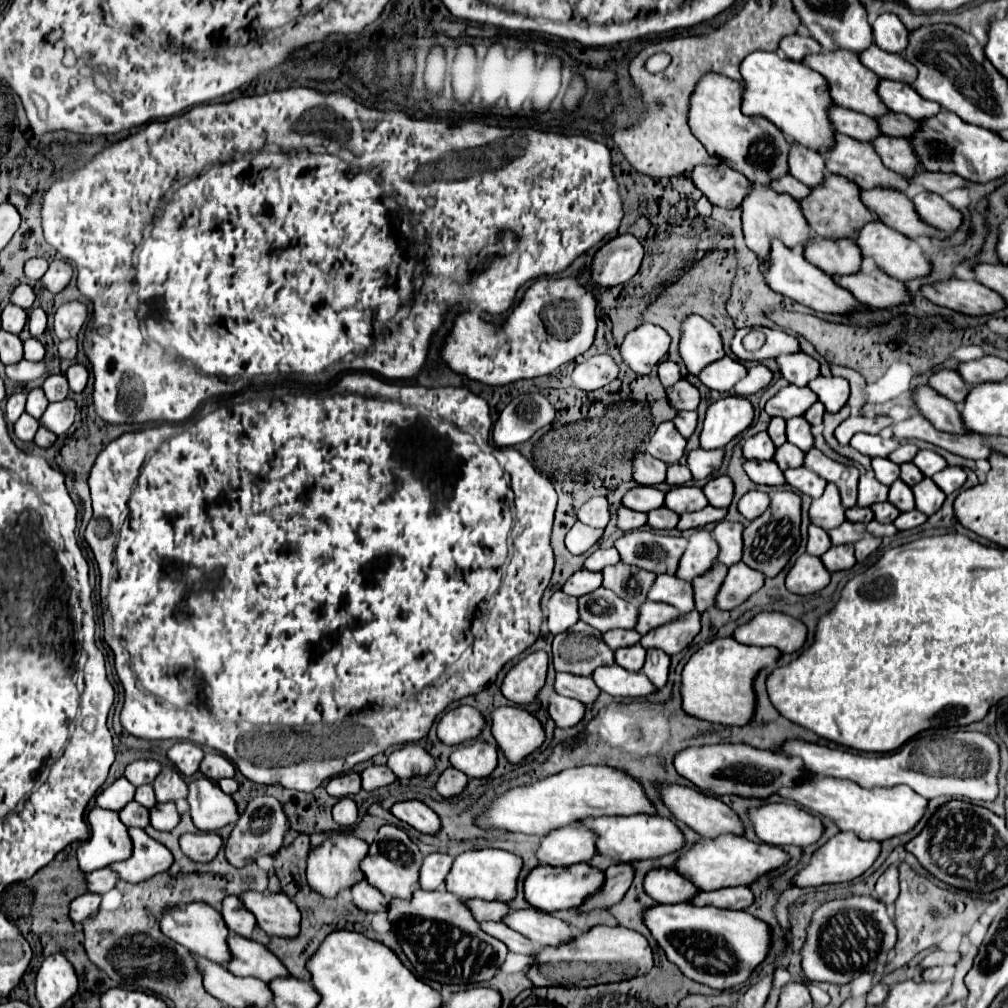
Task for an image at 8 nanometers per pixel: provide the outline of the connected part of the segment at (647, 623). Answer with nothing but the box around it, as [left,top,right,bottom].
[636,602,682,634]

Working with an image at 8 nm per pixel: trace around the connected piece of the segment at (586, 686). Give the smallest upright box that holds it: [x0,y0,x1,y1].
[556,674,600,706]

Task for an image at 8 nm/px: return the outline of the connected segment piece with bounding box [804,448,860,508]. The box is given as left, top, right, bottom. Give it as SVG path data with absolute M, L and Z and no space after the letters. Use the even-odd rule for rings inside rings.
M812 448L806 452L804 466L818 476L822 476L826 482L832 482L838 486L842 494L842 506L854 508L856 506L856 494L858 494L858 468L840 464L828 456L824 456L818 448Z

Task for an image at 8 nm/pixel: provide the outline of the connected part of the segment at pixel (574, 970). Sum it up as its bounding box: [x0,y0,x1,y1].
[530,926,654,986]

